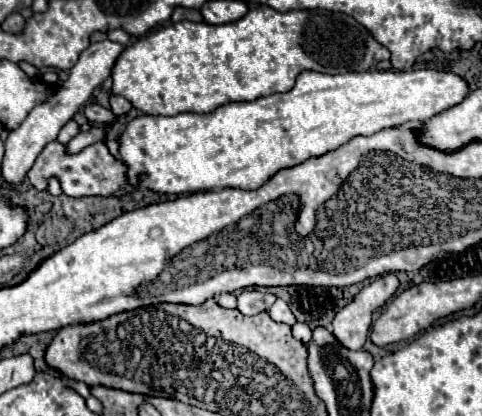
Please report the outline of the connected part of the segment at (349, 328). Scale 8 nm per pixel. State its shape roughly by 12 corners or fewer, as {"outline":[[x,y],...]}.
{"outline":[[394,274],[362,288],[336,314],[332,334],[348,350],[368,338],[372,312],[396,292]]}

